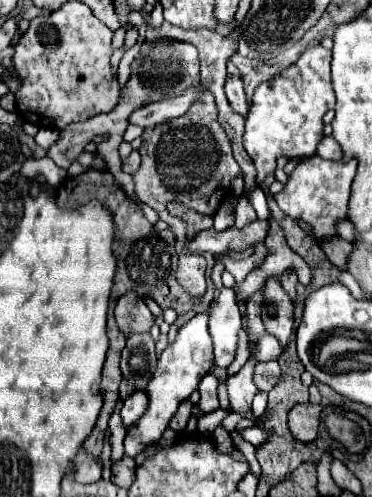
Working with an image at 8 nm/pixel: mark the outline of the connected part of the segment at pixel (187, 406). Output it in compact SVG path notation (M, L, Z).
M185 399L185 403L181 403L179 409L177 409L177 413L173 415L169 427L171 427L175 433L181 433L181 431L187 427L187 421L189 421L189 417L191 417L191 411L193 411L193 403L191 403L189 399Z

